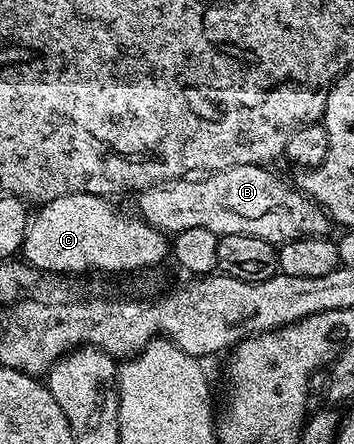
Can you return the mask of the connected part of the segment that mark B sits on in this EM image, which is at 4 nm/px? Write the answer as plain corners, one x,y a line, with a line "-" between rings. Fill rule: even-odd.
234,166
233,168
225,168
224,170
216,170
214,172
204,173
202,176
188,176
182,180
176,180
166,183
161,186
152,186
149,190
144,190
138,195
139,198
139,210
138,213
144,220
151,226
155,226
161,231
166,232
168,235
174,236
180,234
185,228
209,228
209,232
218,234
220,236
225,234
236,234
237,236
257,236
261,240
266,242
274,242
276,244
282,244
285,242
292,242
298,238
314,238
316,236
323,236
328,233
327,226
329,227
329,219
327,213
324,212
321,207
308,198
302,190
296,188
294,185
286,186
281,179
275,174
270,174
270,169
263,166

